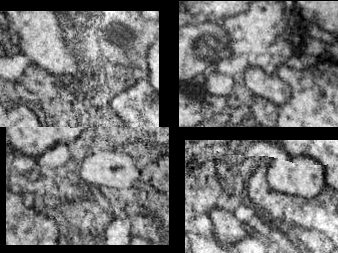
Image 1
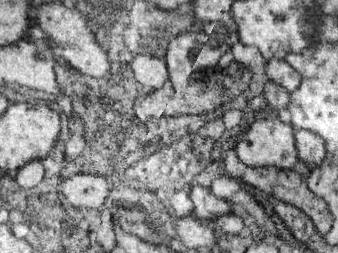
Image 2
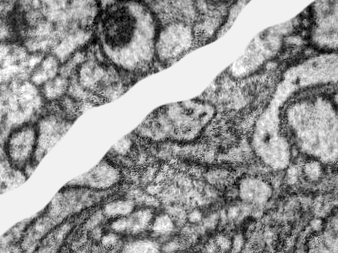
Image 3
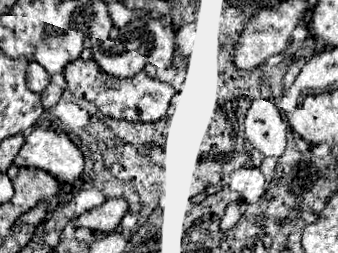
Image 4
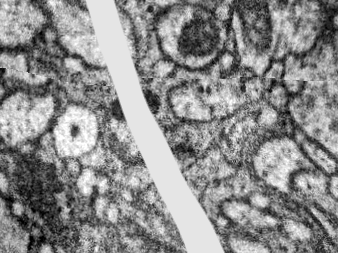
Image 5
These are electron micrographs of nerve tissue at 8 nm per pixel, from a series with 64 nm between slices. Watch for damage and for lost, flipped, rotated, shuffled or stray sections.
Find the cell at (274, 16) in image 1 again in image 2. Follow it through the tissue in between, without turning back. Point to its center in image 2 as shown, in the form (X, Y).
(278, 22)

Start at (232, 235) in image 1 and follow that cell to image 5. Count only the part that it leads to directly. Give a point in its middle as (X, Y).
(244, 216)

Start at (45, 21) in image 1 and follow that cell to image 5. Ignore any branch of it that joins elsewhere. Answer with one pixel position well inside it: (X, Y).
(78, 34)

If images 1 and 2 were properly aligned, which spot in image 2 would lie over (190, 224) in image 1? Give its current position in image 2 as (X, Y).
(162, 199)

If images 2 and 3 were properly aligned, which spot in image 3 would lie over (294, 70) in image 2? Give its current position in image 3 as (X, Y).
(36, 68)

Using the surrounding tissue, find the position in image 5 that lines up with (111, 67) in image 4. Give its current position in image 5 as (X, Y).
(207, 64)

